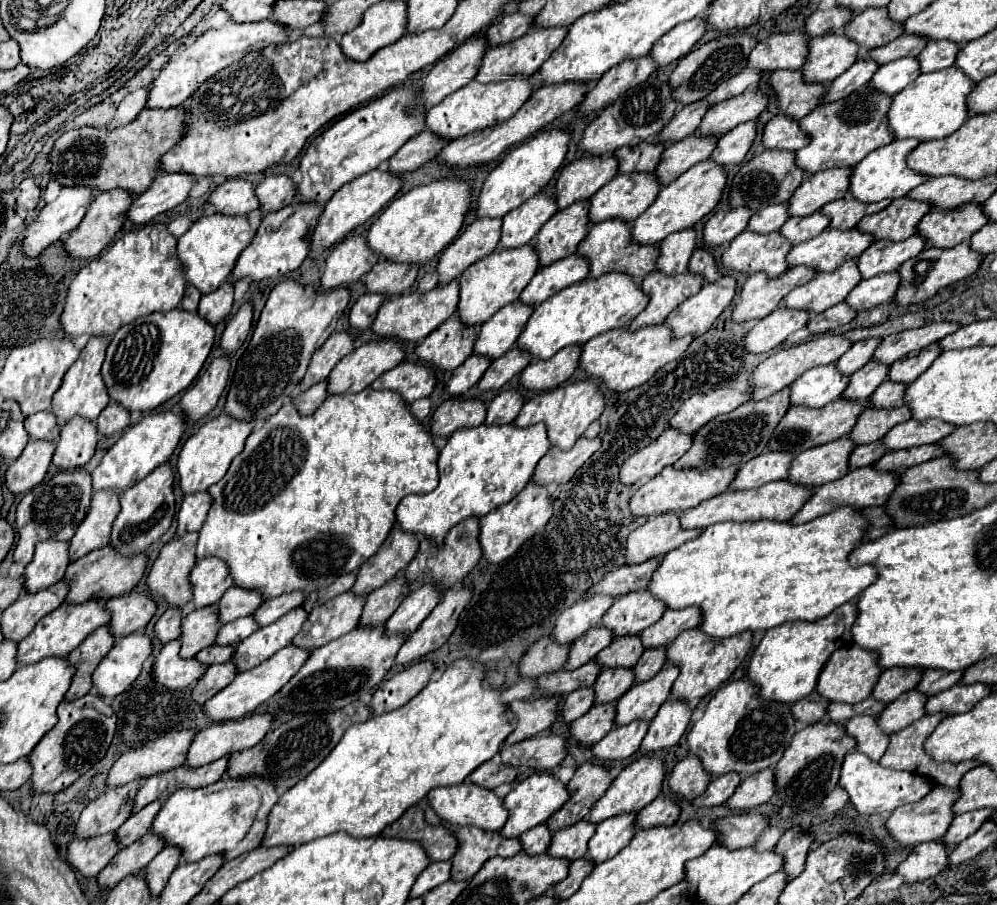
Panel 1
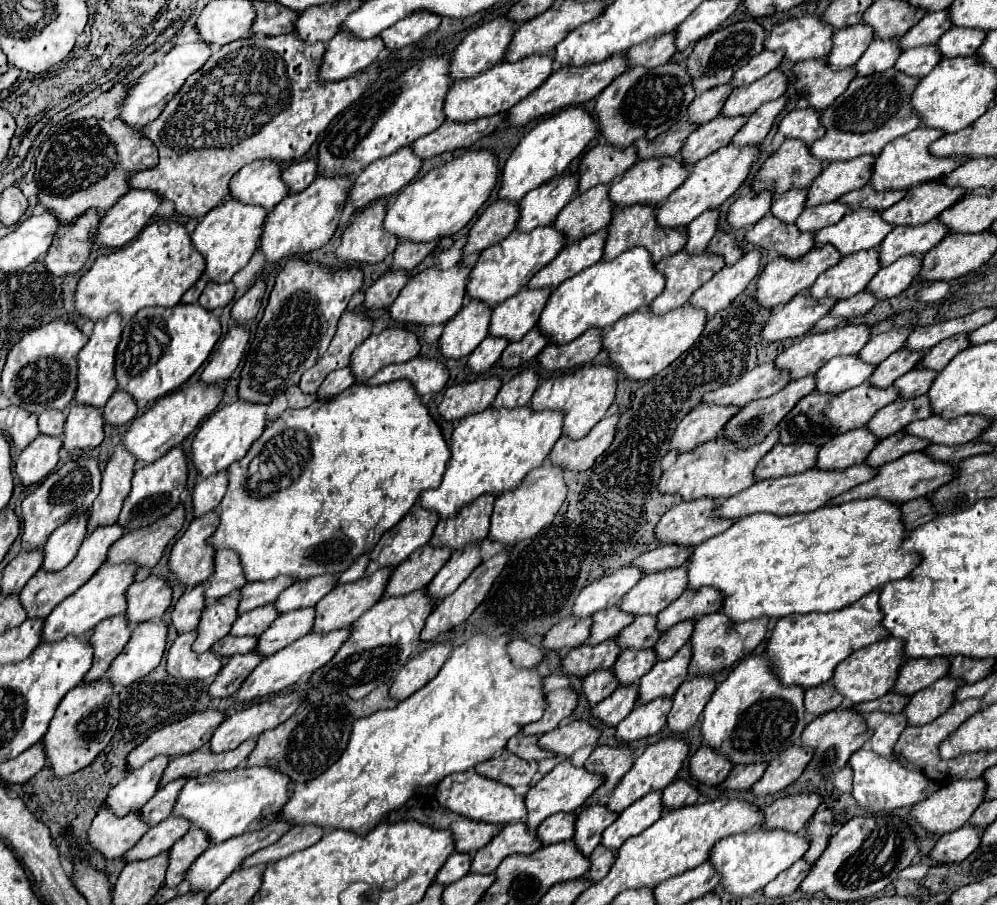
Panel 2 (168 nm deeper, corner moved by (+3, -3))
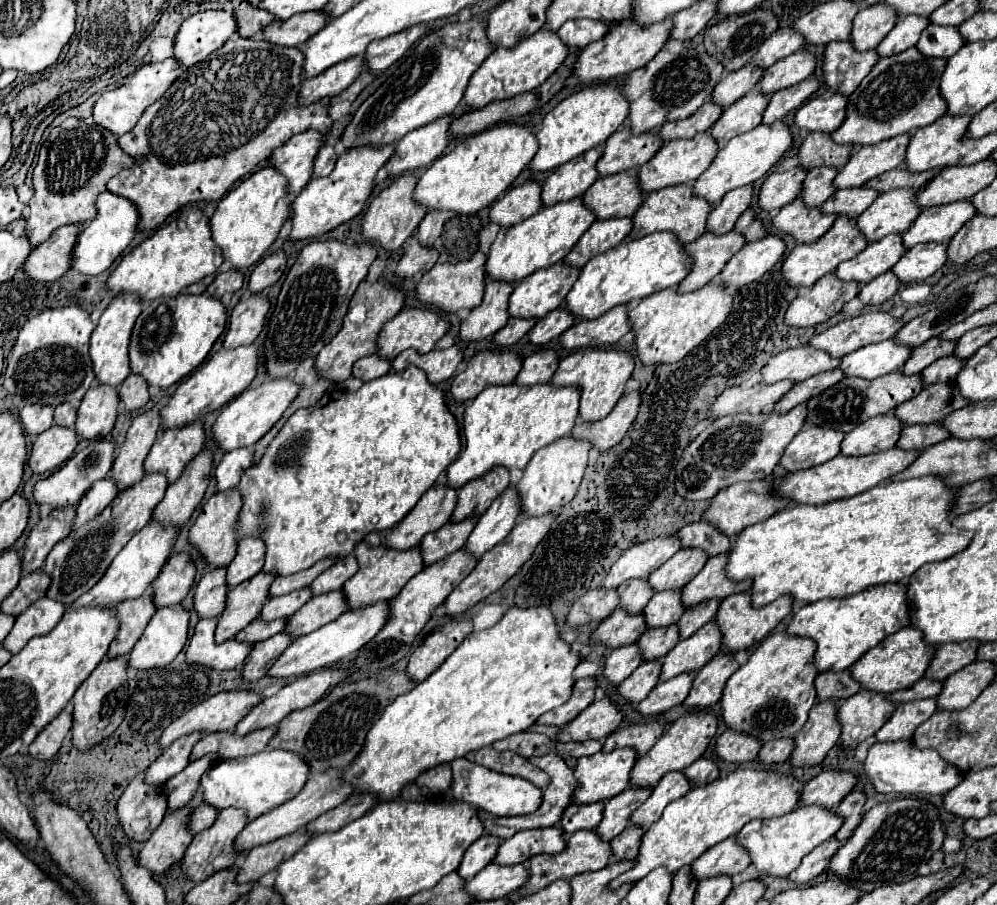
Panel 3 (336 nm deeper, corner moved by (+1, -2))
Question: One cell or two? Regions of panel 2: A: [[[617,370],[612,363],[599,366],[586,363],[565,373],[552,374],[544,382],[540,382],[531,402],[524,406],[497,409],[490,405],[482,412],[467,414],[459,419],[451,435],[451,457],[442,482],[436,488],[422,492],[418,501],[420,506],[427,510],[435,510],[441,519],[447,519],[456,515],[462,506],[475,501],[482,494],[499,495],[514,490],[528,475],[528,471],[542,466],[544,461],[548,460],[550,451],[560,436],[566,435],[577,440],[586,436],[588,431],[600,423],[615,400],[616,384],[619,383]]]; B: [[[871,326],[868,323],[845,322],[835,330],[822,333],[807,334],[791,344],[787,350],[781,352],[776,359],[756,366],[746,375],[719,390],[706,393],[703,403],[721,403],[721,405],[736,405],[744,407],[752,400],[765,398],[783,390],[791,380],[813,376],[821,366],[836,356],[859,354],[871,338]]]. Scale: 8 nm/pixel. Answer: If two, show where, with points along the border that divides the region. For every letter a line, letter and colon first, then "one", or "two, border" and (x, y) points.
A: two, border (529, 403), (537, 410), (561, 409), (563, 411), (563, 434)
B: two, border (773, 360), (777, 366), (785, 368), (789, 372), (791, 379)

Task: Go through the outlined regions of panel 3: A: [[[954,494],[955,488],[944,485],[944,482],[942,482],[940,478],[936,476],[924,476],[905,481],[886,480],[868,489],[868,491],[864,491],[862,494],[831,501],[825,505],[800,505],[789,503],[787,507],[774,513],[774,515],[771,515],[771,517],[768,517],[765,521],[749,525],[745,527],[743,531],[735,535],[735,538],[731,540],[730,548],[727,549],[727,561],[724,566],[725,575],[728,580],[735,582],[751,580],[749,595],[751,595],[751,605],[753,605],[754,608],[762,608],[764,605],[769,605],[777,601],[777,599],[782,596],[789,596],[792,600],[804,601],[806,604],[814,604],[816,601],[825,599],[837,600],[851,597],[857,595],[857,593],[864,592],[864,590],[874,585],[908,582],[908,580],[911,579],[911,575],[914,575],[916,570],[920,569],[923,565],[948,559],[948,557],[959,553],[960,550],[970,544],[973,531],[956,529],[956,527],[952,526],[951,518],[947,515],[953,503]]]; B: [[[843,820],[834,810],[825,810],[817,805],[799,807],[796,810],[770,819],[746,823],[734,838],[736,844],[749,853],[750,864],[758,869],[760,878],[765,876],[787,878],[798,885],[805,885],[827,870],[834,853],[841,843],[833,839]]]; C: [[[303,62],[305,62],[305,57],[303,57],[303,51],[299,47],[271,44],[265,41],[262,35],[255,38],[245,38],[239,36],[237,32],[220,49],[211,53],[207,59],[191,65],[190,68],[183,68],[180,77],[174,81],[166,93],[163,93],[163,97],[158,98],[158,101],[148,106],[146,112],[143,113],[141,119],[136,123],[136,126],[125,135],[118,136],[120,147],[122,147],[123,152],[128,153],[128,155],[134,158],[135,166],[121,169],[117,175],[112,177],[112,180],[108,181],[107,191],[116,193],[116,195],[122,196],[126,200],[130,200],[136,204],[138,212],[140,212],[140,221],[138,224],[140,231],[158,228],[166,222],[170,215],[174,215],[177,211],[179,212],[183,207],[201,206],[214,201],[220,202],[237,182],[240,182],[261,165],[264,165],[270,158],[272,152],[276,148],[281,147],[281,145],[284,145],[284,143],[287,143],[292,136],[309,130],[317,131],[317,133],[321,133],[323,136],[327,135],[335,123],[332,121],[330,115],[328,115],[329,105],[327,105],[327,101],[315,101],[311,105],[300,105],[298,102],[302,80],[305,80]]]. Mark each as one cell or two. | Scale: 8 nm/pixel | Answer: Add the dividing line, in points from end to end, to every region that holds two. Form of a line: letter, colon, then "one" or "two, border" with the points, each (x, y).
A: one
B: two, border (832, 838), (828, 838), (818, 844), (787, 877)
C: one

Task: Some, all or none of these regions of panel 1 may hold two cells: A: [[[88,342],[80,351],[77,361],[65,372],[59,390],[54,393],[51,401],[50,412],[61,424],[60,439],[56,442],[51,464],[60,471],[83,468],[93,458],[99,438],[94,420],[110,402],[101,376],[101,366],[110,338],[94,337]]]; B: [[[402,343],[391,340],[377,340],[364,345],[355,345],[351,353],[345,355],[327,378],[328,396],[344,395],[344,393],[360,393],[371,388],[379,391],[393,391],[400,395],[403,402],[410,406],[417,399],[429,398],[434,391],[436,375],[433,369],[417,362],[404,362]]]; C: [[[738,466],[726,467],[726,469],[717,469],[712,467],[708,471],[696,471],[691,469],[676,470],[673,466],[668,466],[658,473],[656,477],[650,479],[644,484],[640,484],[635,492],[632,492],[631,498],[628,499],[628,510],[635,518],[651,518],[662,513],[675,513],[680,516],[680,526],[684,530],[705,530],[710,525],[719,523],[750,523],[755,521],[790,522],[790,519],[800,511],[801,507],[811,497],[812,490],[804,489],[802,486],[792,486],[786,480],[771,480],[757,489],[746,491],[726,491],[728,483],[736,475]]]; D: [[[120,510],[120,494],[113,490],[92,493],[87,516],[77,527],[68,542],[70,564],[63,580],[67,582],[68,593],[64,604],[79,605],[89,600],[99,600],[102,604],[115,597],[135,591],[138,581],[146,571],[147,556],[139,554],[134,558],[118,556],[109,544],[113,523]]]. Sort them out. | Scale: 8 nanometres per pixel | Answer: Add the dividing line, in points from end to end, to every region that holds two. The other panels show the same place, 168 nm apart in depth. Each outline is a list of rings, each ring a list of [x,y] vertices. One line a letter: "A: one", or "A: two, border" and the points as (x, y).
A: two, border (93, 422), (84, 417), (76, 416), (61, 425)
B: two, border (403, 362), (401, 361), (383, 372), (370, 387)
C: two, border (726, 491), (704, 499), (694, 506), (687, 508), (679, 515)
D: two, border (107, 545), (91, 550), (81, 558), (70, 562)

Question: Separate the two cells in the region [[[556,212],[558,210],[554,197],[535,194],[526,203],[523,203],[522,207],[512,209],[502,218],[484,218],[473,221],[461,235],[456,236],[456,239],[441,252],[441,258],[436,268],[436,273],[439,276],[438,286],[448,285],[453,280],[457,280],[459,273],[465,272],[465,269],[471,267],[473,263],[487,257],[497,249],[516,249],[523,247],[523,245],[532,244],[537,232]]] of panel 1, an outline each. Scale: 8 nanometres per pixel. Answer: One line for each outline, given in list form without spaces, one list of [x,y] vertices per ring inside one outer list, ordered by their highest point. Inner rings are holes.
[[[535,194],[522,207],[512,209],[502,217],[498,249],[516,249],[532,244],[537,232],[556,212],[554,197]]]
[[[502,218],[477,219],[461,235],[456,236],[456,239],[441,252],[441,258],[437,263],[438,286],[448,285],[457,280],[459,273],[465,272],[473,263],[497,250],[500,224]]]

